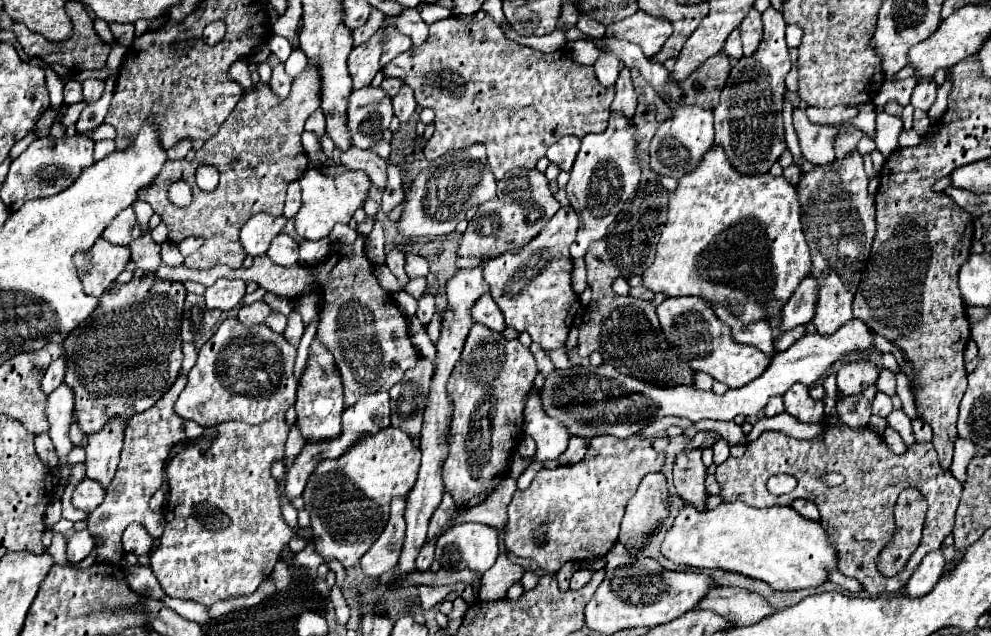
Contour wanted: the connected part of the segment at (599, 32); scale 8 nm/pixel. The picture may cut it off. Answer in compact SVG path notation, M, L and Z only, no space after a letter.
M584 16L578 20L576 28L578 28L582 34L592 36L592 38L604 38L604 30L606 30L604 24L600 24L600 22L592 20L592 18L584 18Z

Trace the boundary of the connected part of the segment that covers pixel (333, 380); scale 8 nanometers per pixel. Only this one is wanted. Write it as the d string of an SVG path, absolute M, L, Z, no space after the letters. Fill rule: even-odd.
M314 340L309 349L308 366L300 380L298 398L294 404L296 414L298 414L298 426L306 440L326 440L326 438L340 436L340 432L342 432L340 416L344 410L342 394L344 394L342 380L336 370L334 357L321 342Z

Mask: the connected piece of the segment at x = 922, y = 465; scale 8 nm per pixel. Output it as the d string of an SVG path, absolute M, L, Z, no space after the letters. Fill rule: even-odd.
M824 422L822 434L812 440L796 440L776 430L762 432L758 440L746 446L742 458L730 456L726 462L718 464L716 480L722 486L722 496L726 498L726 502L740 500L748 506L764 508L776 504L788 506L794 498L812 500L820 510L820 520L822 526L828 530L830 542L840 550L840 572L856 578L864 586L864 590L874 596L894 594L902 590L922 558L942 546L942 540L952 532L954 512L962 492L962 484L952 476L952 472L940 468L936 450L930 442L912 444L904 454L898 456L888 448L884 438L870 428L854 430L850 426L834 426L830 422ZM780 472L792 474L798 480L798 486L792 494L772 496L766 488L766 480ZM820 472L838 472L844 476L844 482L840 486L824 486L816 482L816 476ZM910 486L918 488L928 500L926 526L920 546L916 548L904 570L888 578L878 572L876 562L880 552L896 532L896 498L904 488Z

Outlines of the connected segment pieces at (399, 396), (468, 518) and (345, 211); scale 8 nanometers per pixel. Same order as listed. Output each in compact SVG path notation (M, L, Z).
M420 358L416 368L408 370L404 378L390 388L392 424L404 430L410 438L418 438L422 430L432 370L434 366L430 364L430 360Z
M504 478L500 482L500 486L496 486L496 490L480 504L480 506L474 506L474 508L468 508L464 512L456 512L452 516L452 522L450 524L460 524L460 522L480 522L480 524L488 524L492 528L500 528L504 530L504 524L506 524L506 506L514 494L516 488L510 488L510 482L512 478Z
M306 170L300 178L302 186L302 206L296 214L296 232L306 240L318 240L326 238L334 224L348 224L358 208L364 208L368 190L372 186L370 178L362 170L350 170L342 172L336 178L322 178L318 170Z

